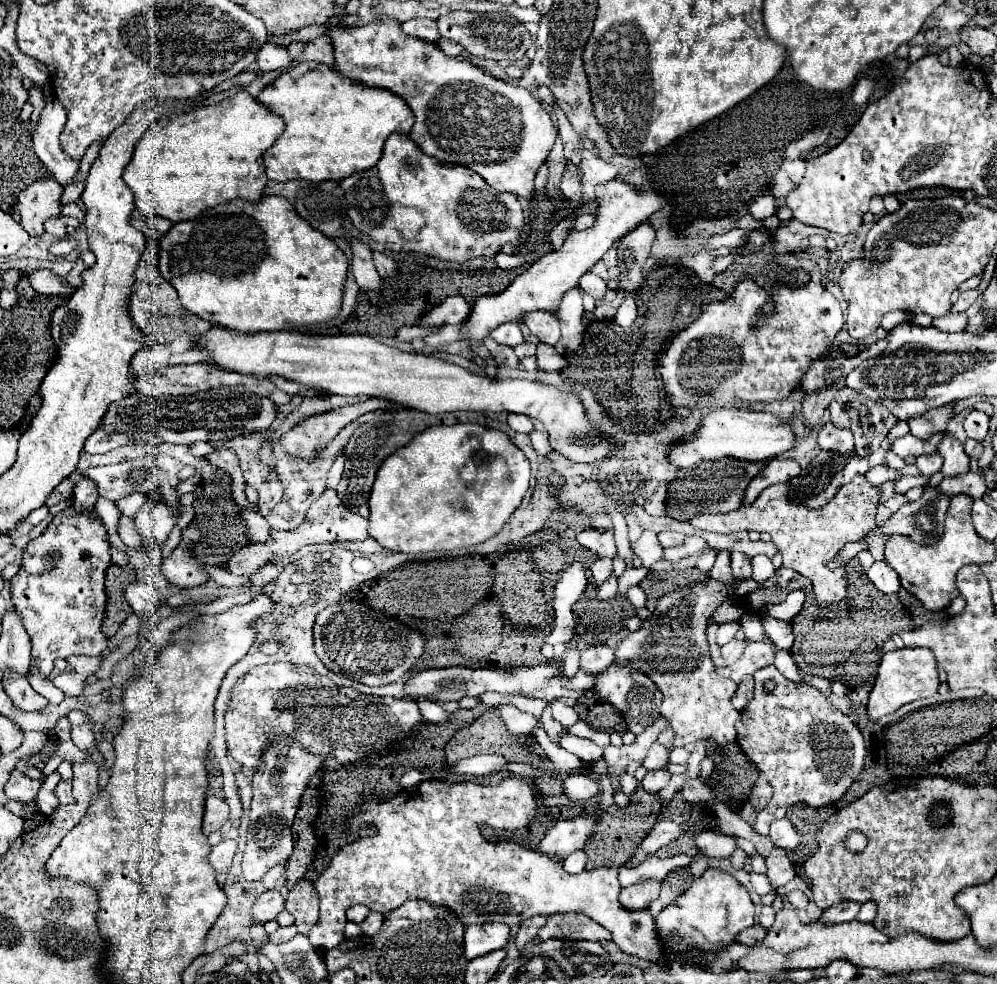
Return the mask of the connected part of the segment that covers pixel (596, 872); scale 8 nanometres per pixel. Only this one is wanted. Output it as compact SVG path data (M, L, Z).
M506 778L502 780L500 784L494 784L494 786L480 786L480 784L474 784L474 782L456 782L456 784L448 784L444 780L438 780L442 782L442 794L444 794L444 800L426 800L426 798L420 798L420 796L412 796L412 794L406 794L406 792L400 792L396 794L394 798L378 798L378 796L370 796L362 802L360 810L356 814L352 814L346 822L348 830L350 832L358 832L360 828L364 826L374 826L376 828L376 834L374 836L366 836L366 838L354 838L350 840L348 844L344 844L340 850L334 850L330 848L332 846L332 836L326 836L328 832L324 832L324 826L318 828L318 832L322 834L320 836L320 842L316 844L316 854L312 858L312 864L308 868L308 872L304 876L314 876L314 888L320 896L320 918L318 922L312 926L312 930L308 932L308 938L312 942L312 946L320 946L320 948L334 948L338 946L342 940L344 940L344 926L346 926L346 910L354 904L364 904L368 906L370 910L374 912L380 912L380 914L386 914L394 908L400 908L404 902L408 900L428 900L430 904L438 904L438 906L448 906L448 910L452 910L458 920L462 924L484 924L484 922L502 922L502 924L508 924L510 928L512 926L518 926L522 922L526 922L528 918L534 918L534 916L540 916L540 914L556 914L556 912L578 912L578 914L586 914L590 916L592 920L596 920L598 924L602 924L604 928L610 930L612 934L612 940L618 944L618 948L626 954L632 954L632 956L638 956L638 958L644 958L644 960L652 960L652 962L662 962L662 952L658 948L658 940L656 940L656 926L654 926L654 918L648 914L648 910L642 910L642 912L628 912L624 910L624 906L620 906L620 900L618 900L618 894L620 894L620 882L618 882L618 870L614 866L600 866L600 868L594 868L594 870L584 870L580 874L568 874L562 866L554 864L548 856L532 850L532 848L526 848L526 846L518 846L516 842L490 842L482 836L482 826L488 826L488 828L528 828L532 824L532 820L538 816L538 806L540 806L540 796L538 792L534 792L534 788L522 780L522 778Z

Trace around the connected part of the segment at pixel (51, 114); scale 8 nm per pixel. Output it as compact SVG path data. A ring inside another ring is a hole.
M48 100L44 106L44 112L40 116L38 130L34 134L34 152L50 172L50 176L62 184L68 186L76 180L80 162L64 154L60 148L60 132L66 122L66 110L56 100Z

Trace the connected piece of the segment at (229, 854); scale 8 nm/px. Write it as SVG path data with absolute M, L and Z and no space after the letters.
M222 840L210 852L210 864L216 870L218 886L224 886L224 882L226 882L226 876L230 872L230 866L232 866L232 858L234 858L236 848L238 848L238 842L236 840Z

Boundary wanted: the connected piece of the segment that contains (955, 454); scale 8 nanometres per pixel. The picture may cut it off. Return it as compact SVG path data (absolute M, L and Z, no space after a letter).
M944 436L944 442L940 442L938 454L944 458L944 466L942 466L944 476L958 476L968 472L970 458L964 454L964 446L958 440Z

